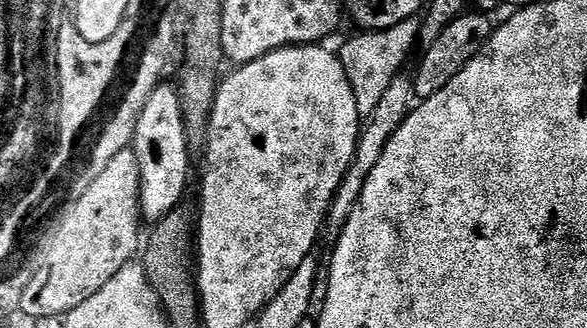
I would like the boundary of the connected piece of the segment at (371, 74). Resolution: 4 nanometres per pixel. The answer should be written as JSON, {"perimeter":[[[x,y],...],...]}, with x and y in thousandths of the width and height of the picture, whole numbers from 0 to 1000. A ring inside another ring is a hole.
{"perimeter":[[[716,49],[700,58],[687,58],[687,70],[673,70],[673,82],[658,88],[639,88],[634,95],[615,95],[578,149],[578,171],[584,192],[584,216],[591,216],[591,241],[598,253],[598,277],[605,277],[605,326],[618,363],[627,363],[639,338],[639,326],[651,311],[652,290],[659,280],[668,247],[675,235],[685,232],[690,183],[704,162],[704,146],[712,146],[717,107],[719,55]]]}

